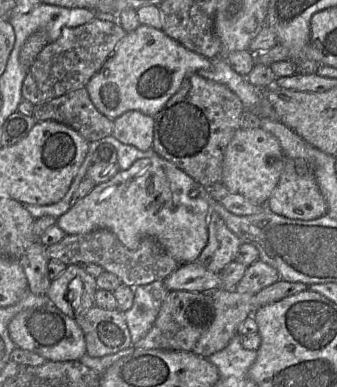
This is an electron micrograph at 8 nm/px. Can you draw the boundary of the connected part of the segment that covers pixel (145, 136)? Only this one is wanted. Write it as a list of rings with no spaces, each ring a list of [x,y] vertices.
[[[138,110],[123,113],[113,120],[111,135],[123,144],[141,151],[150,150],[153,143],[154,118]]]

